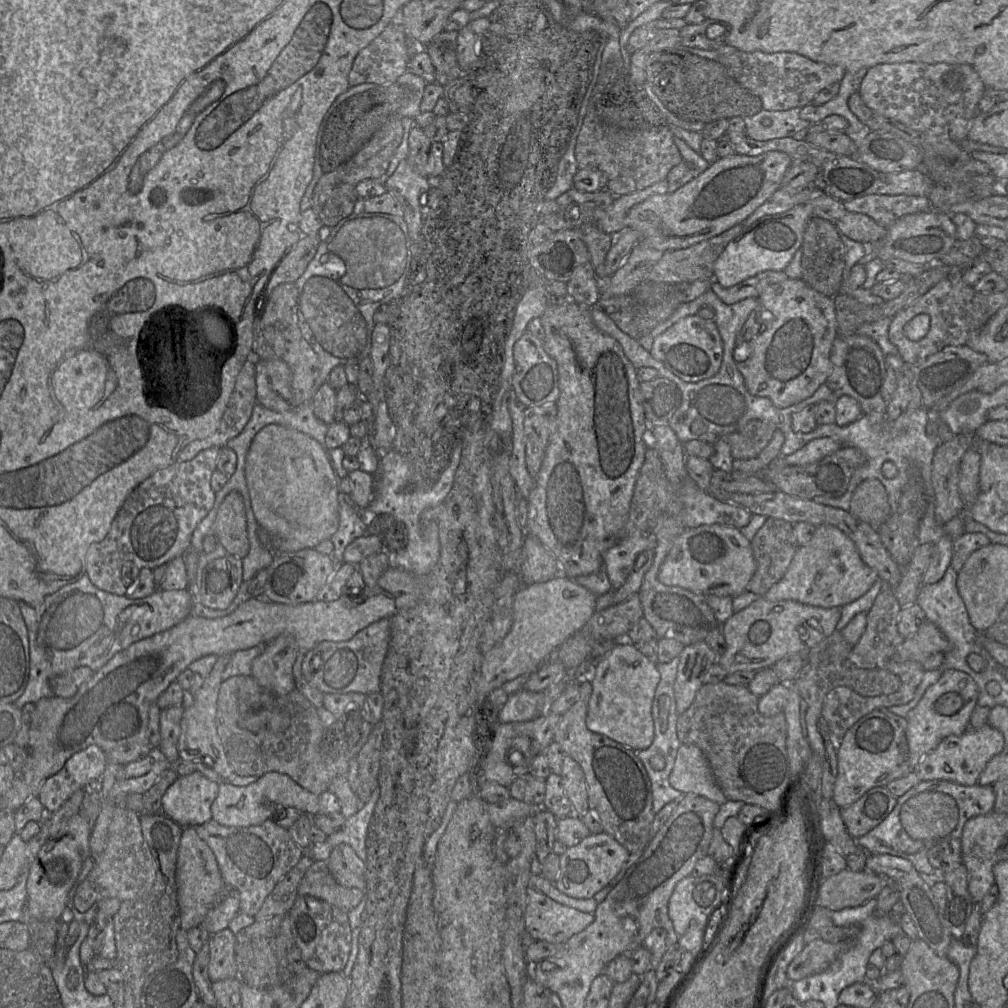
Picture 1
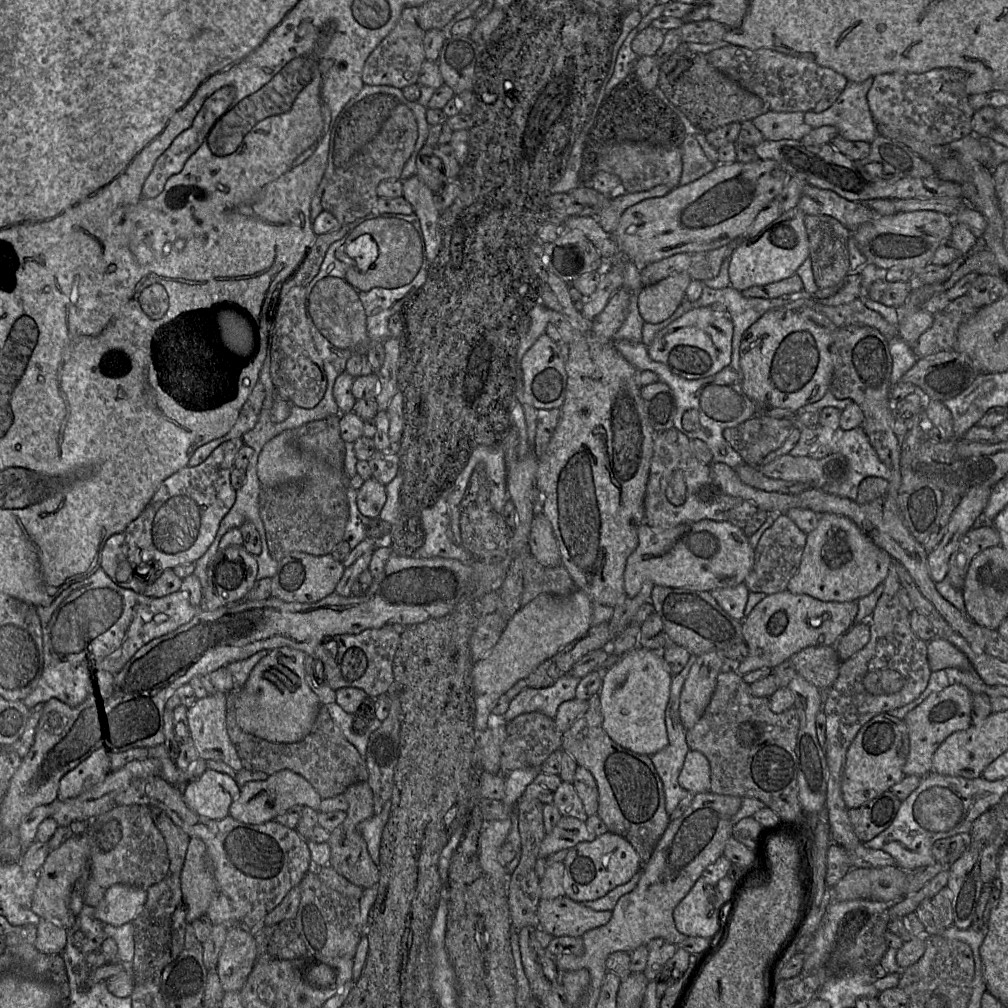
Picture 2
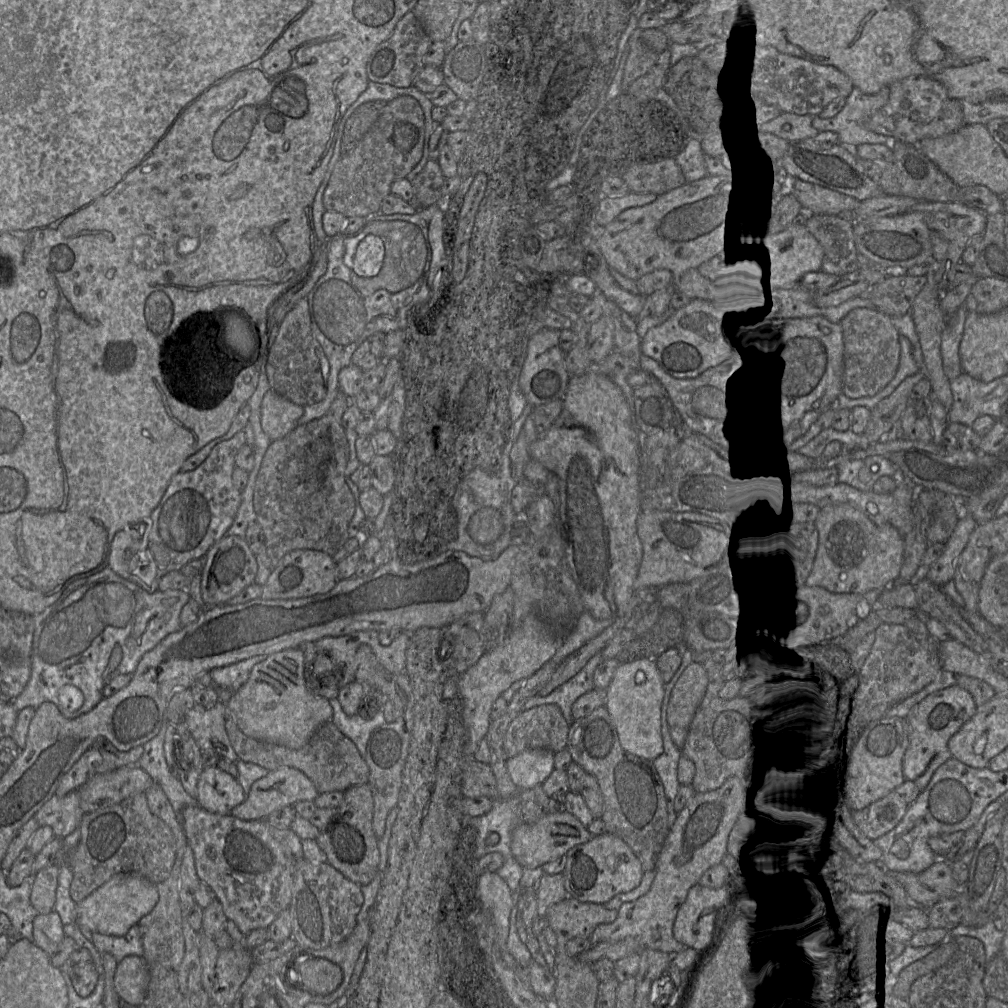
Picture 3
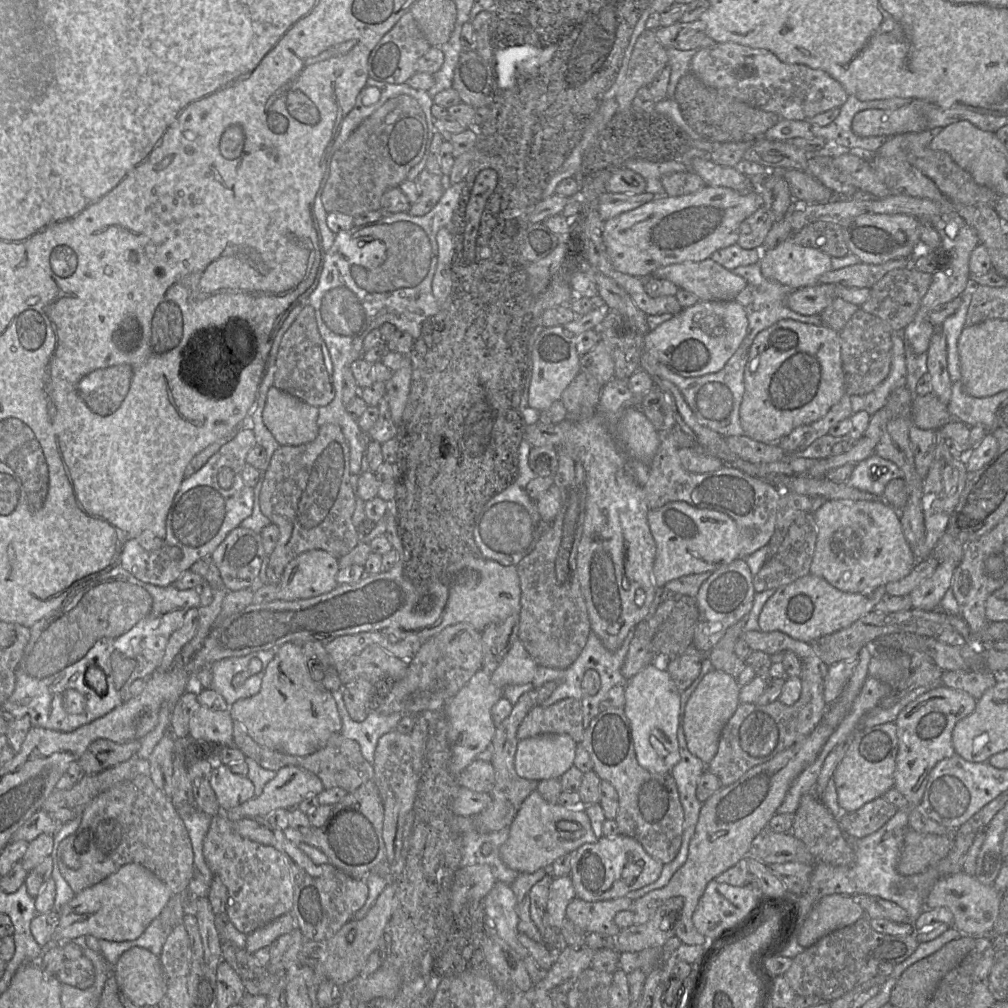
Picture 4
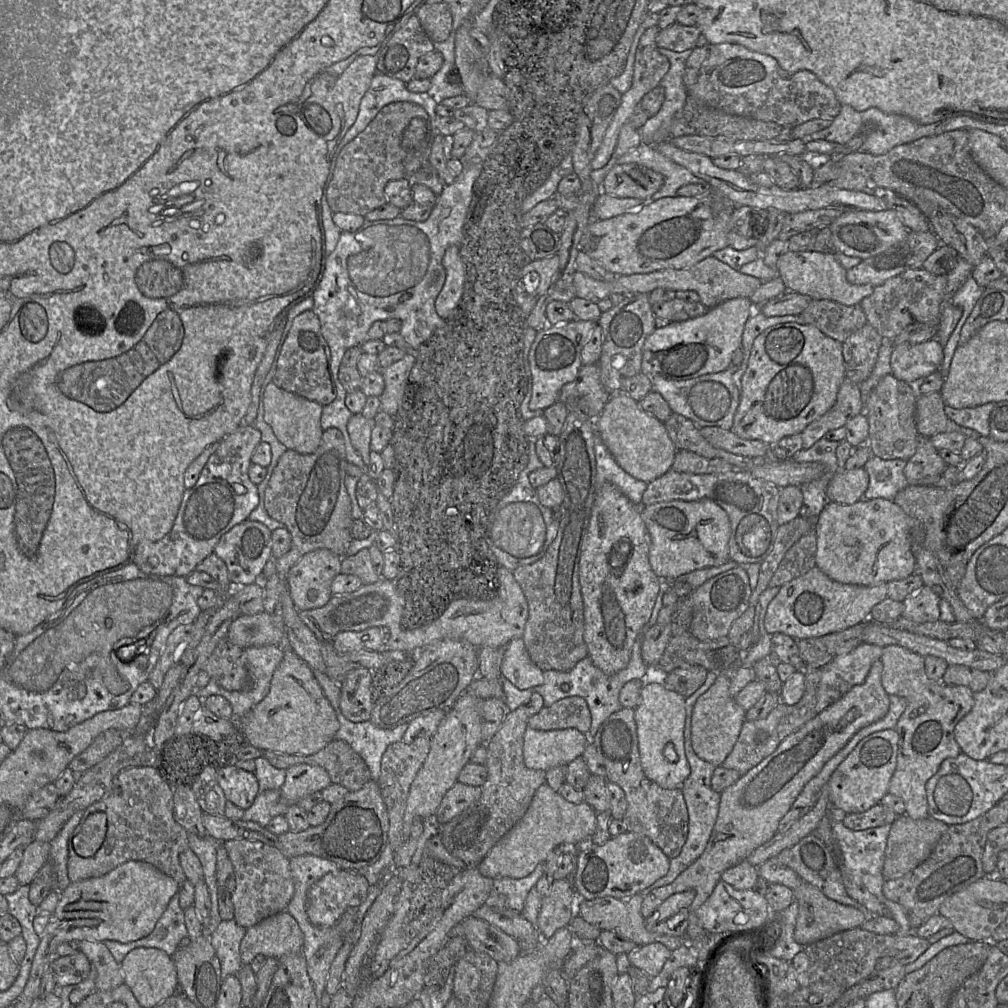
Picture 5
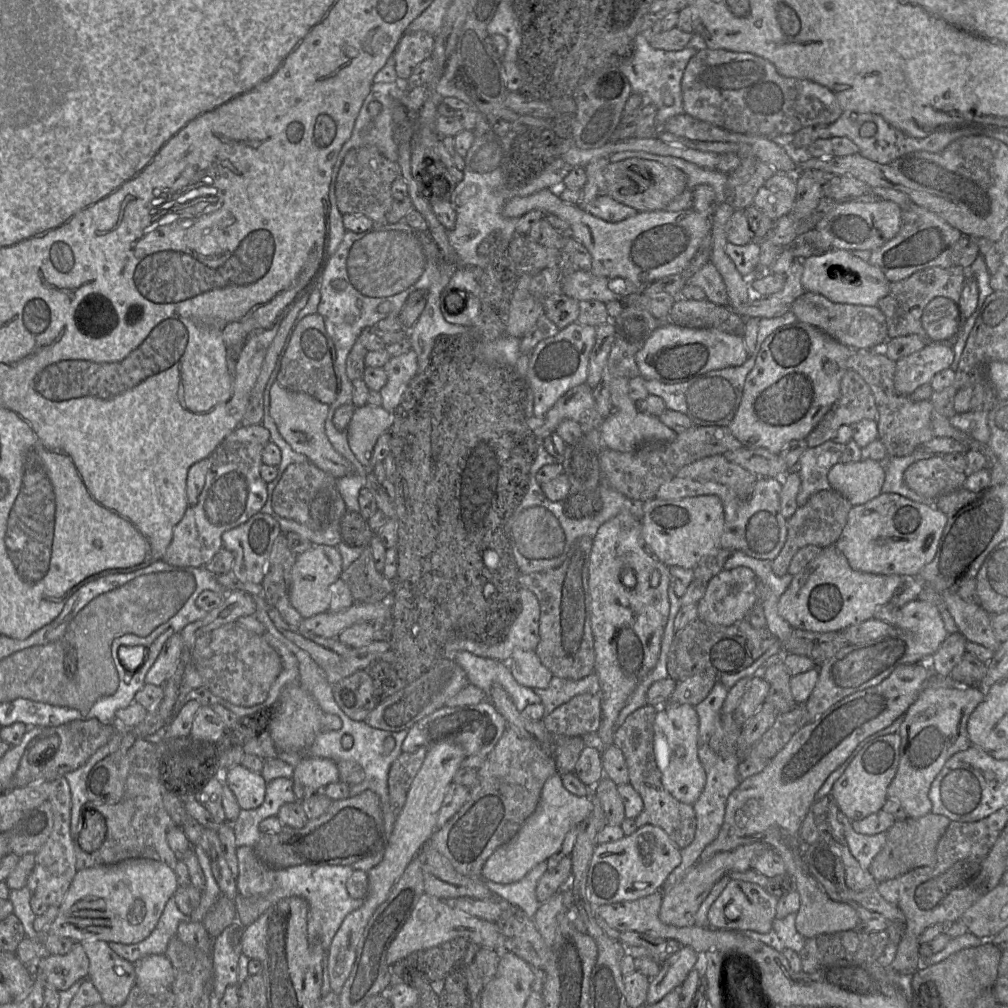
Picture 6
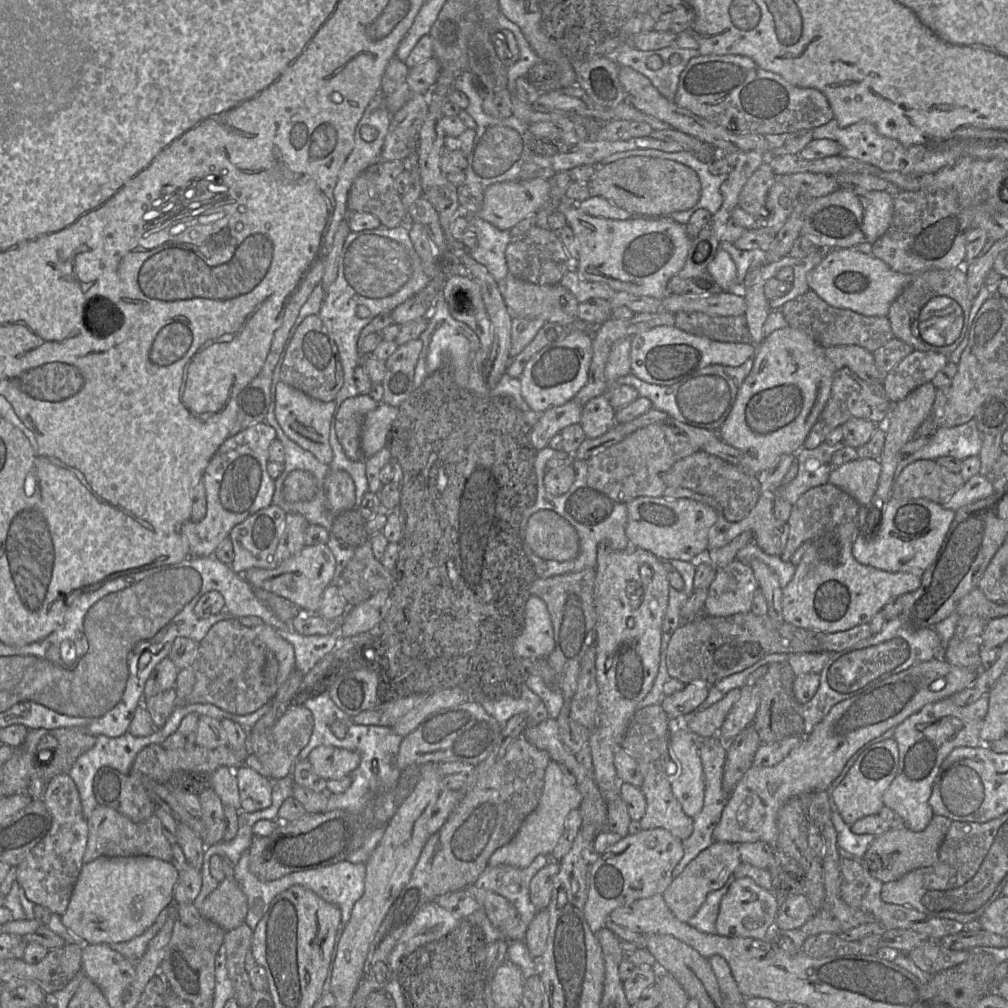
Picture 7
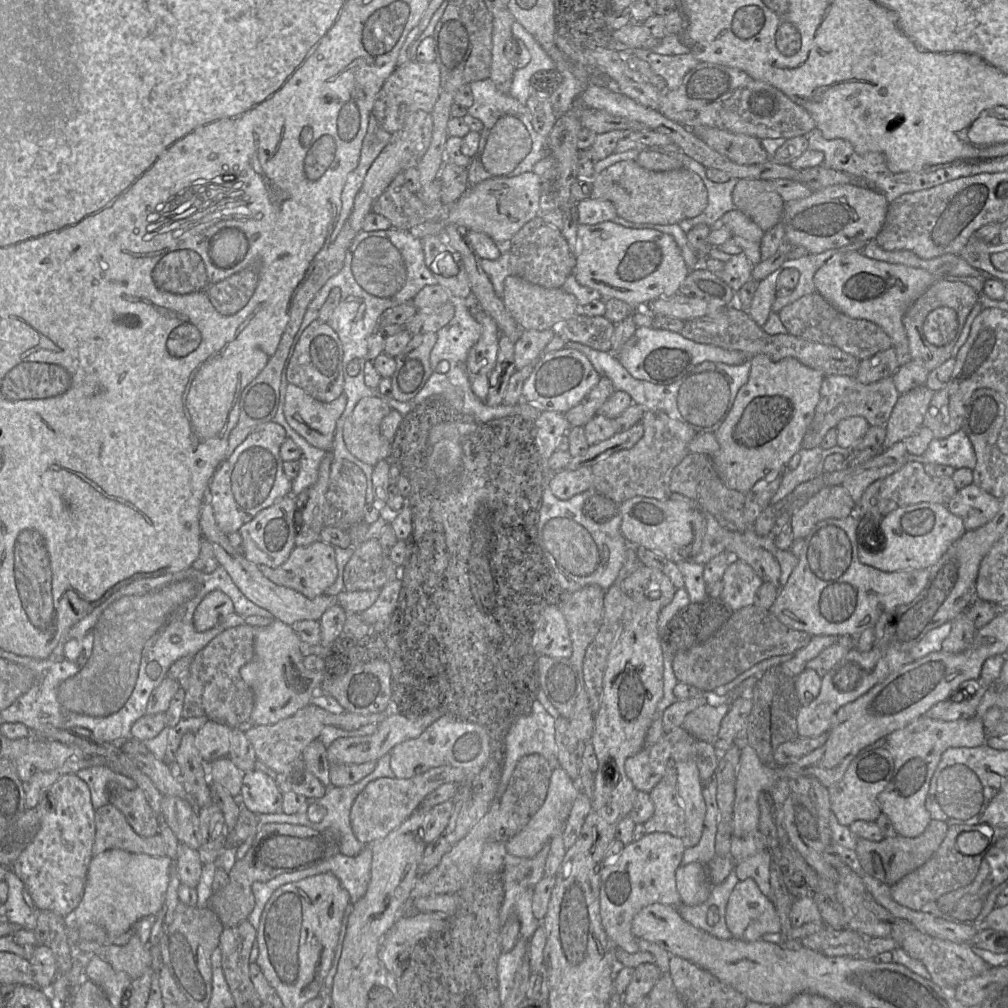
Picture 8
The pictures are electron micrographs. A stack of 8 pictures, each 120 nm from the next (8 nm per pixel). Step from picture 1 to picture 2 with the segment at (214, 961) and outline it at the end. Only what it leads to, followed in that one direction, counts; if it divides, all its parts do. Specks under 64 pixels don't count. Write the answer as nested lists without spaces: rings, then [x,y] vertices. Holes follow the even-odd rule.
[[[238,927],[228,928],[216,966],[225,992],[240,992],[258,959],[254,934]]]

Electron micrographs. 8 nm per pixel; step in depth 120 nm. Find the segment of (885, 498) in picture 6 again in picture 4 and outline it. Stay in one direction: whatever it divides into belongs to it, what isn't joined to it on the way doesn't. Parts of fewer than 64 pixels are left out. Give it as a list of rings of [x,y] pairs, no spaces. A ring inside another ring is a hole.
[[[883,499],[827,500],[815,511],[814,519],[817,526],[817,541],[810,574],[825,579],[842,592],[862,593],[898,581],[908,575],[917,562],[905,539],[899,512]]]

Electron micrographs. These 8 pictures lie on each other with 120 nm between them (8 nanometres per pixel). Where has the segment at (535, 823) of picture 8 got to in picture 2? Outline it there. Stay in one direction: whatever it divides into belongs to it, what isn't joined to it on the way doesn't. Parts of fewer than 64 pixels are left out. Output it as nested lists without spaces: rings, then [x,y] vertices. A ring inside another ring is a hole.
[[[562,816],[541,842],[539,858],[547,858],[557,851],[570,849],[580,842],[592,842],[596,838],[597,835],[587,827],[586,822]]]

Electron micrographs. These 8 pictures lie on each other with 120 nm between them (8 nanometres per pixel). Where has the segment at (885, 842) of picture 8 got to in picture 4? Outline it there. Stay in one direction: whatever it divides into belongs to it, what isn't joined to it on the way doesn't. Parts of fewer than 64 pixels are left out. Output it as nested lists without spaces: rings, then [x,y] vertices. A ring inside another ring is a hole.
[[[909,828],[897,864],[897,871],[903,876],[921,873],[929,866],[943,859],[953,848],[954,833],[937,835],[919,833]]]

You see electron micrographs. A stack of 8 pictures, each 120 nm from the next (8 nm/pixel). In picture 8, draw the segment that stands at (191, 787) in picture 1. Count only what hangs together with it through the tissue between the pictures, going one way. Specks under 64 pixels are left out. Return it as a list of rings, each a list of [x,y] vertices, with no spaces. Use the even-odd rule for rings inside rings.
[[[253,770],[243,775],[239,800],[254,814],[275,814],[281,811],[282,792],[274,780]]]

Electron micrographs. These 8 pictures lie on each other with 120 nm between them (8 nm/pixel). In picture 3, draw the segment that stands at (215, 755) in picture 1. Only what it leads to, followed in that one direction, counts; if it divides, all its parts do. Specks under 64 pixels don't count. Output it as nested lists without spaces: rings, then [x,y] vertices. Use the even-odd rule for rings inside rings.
[[[218,701],[212,708],[195,704],[185,716],[187,727],[196,744],[203,751],[214,751],[221,758],[236,763],[234,751],[225,729],[226,704]]]

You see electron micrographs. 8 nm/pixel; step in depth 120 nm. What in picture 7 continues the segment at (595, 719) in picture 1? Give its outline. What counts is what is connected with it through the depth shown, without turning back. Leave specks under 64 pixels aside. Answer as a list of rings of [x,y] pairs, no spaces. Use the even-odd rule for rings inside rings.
[[[673,723],[670,735],[670,746],[681,764],[681,773],[679,777],[672,782],[672,791],[680,802],[683,811],[692,819],[700,813],[704,803],[705,779],[702,766],[702,760],[698,753],[697,738],[703,738],[695,735],[682,723]]]

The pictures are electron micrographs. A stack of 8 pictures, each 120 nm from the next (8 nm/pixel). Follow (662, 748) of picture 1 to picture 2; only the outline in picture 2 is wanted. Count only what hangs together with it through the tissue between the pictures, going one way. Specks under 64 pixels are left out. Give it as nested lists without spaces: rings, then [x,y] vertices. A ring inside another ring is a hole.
[[[691,654],[683,670],[679,674],[674,675],[671,678],[670,697],[665,711],[665,723],[666,723],[667,735],[668,735],[668,745],[662,750],[660,750],[659,752],[650,756],[650,759],[654,764],[663,783],[665,799],[666,799],[666,811],[669,815],[677,807],[680,800],[685,798],[689,793],[686,789],[682,788],[678,782],[678,778],[683,768],[686,755],[690,750],[686,741],[687,730],[682,724],[679,706],[680,706],[680,694],[684,682],[688,677],[688,674],[693,664],[695,663],[696,659],[697,656]]]

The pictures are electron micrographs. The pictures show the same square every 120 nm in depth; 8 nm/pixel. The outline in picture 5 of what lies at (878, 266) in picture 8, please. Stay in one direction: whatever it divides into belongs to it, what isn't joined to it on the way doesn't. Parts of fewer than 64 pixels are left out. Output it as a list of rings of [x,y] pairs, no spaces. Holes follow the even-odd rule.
[[[788,250],[778,259],[776,270],[787,290],[807,295],[813,300],[826,299],[851,306],[859,304],[874,292],[874,286],[870,284],[855,285],[848,282],[847,270],[836,260],[835,254],[831,253]]]

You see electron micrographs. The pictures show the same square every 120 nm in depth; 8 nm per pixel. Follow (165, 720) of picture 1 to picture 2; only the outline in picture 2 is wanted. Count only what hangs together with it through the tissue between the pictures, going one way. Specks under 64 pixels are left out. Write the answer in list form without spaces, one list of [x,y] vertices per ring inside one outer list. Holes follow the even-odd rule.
[[[181,705],[173,710],[175,742],[179,752],[175,762],[182,771],[199,759],[189,729],[188,709],[186,706]]]

